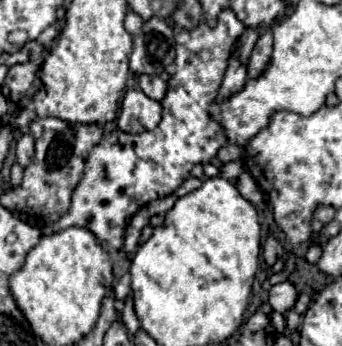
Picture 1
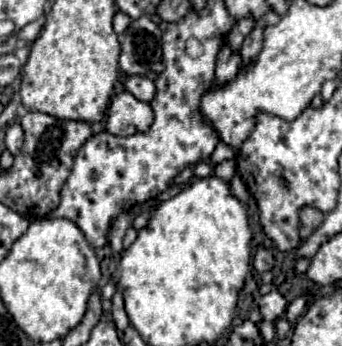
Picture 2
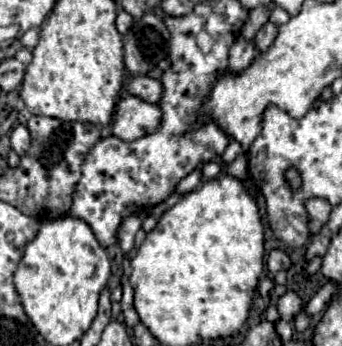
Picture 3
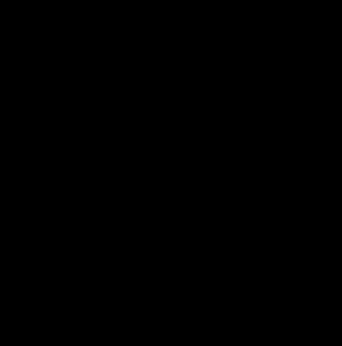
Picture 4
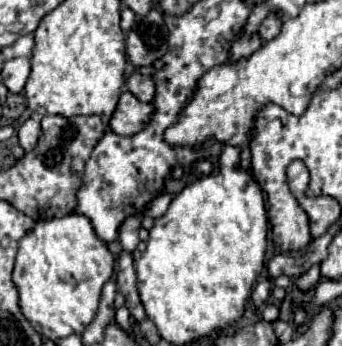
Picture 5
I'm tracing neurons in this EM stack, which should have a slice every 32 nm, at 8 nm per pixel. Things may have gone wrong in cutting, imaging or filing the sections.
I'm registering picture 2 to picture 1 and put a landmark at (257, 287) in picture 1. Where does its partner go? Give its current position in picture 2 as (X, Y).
(245, 293)

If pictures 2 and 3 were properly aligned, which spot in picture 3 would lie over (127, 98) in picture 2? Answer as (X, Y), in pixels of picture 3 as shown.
(135, 102)

